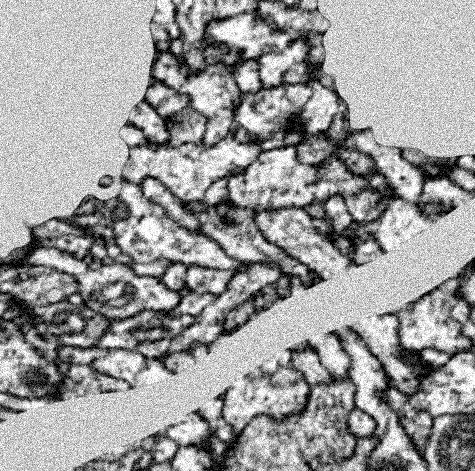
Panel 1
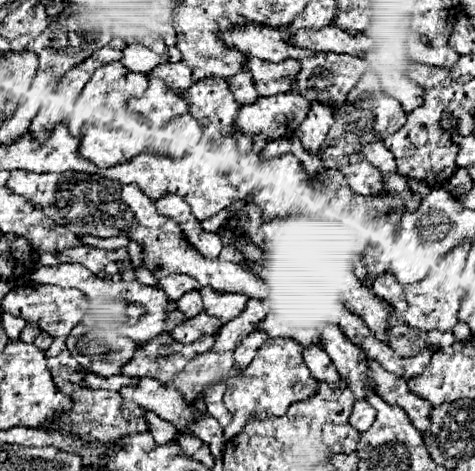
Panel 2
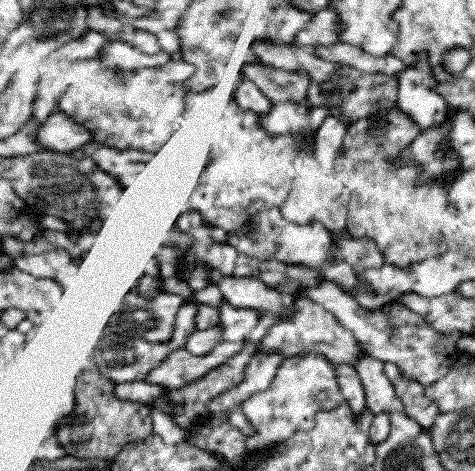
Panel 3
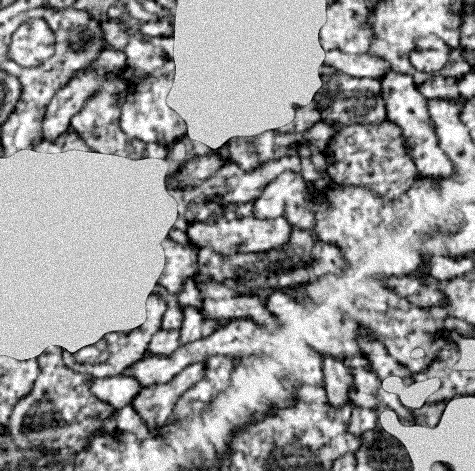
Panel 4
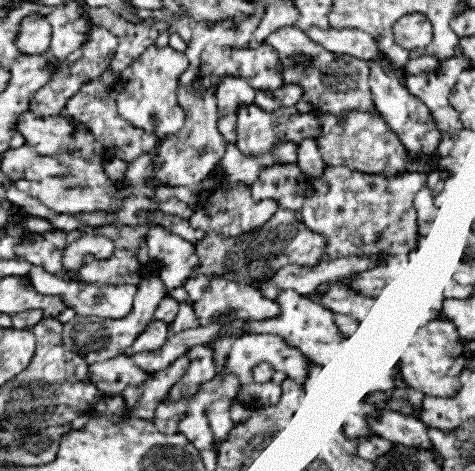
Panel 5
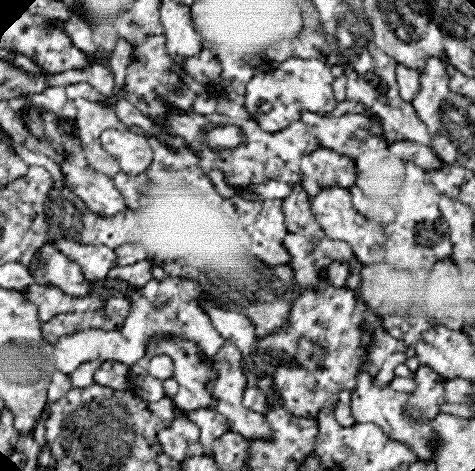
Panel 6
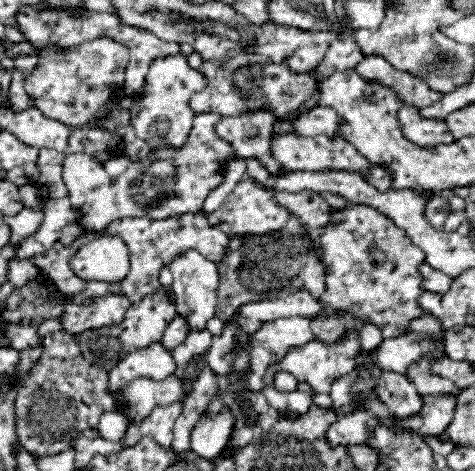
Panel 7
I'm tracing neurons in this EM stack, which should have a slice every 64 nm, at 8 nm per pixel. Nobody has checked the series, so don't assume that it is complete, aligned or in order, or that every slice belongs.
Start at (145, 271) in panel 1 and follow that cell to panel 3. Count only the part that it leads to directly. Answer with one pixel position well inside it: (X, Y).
(210, 296)

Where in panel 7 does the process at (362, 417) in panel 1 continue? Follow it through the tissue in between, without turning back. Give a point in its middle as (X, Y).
(365, 457)

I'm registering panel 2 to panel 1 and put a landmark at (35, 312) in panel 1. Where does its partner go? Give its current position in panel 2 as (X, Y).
(51, 334)

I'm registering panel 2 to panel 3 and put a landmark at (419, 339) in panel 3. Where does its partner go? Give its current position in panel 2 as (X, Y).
(398, 330)

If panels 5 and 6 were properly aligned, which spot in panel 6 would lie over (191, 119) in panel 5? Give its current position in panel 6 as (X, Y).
(293, 137)

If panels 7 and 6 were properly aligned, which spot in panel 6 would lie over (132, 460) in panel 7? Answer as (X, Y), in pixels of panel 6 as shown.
(2, 313)

